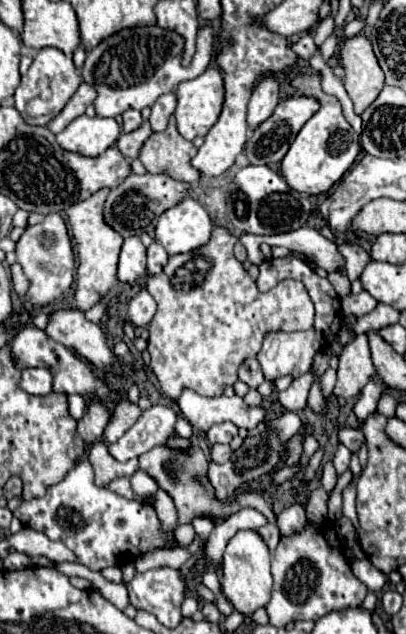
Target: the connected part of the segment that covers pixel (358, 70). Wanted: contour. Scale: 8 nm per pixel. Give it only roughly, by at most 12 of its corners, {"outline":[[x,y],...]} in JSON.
{"outline":[[359,34],[341,46],[345,90],[357,114],[373,104],[385,74]]}

